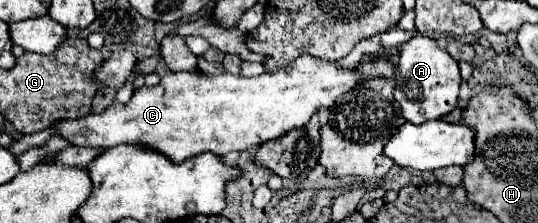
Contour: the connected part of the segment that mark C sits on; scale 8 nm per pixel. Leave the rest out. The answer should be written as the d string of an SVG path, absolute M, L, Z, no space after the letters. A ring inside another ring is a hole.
M300 55L286 67L258 77L230 73L198 75L188 71L168 73L158 85L138 89L128 103L114 101L100 115L66 119L56 123L56 129L72 145L108 149L122 143L138 143L154 147L174 163L180 163L206 151L226 155L230 151L260 147L270 139L304 127L318 109L334 107L336 99L358 83L376 77L390 79L396 73L398 67L388 57L376 57L354 67L340 67L336 61L324 61L312 55Z

